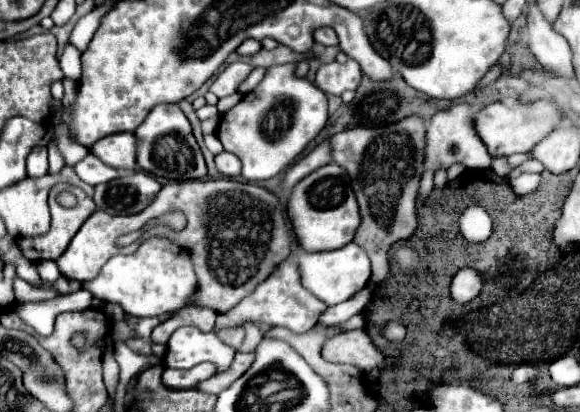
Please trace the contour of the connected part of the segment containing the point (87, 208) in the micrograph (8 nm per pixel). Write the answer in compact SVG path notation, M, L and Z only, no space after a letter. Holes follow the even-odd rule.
M69 183L53 185L49 191L49 209L51 214L51 226L49 231L41 237L29 237L29 239L17 239L17 245L21 253L37 263L41 259L57 259L63 249L69 245L73 235L79 231L79 227L85 223L85 219L97 209L93 199L87 197L79 187ZM61 191L73 191L79 205L73 209L65 209L57 203L57 195Z

